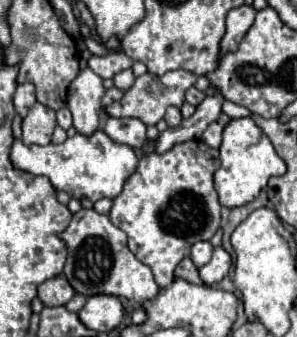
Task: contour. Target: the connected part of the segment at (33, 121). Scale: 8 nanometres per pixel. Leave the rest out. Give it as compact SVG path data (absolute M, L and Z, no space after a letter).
M36 102L22 124L22 142L24 144L50 144L52 132L56 128L56 112Z

